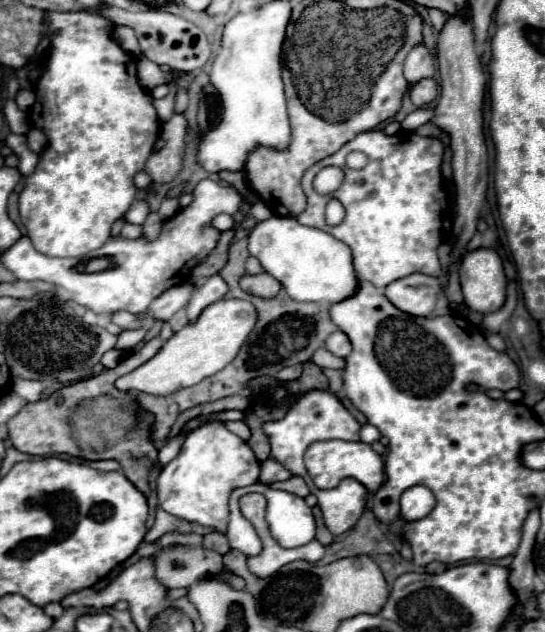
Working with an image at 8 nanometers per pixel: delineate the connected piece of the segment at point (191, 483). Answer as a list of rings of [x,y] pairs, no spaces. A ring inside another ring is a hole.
[[[208,422],[192,430],[180,454],[162,468],[156,480],[158,506],[172,516],[186,522],[210,526],[224,534],[228,524],[228,496],[238,486],[248,486],[258,480],[260,462],[252,448],[236,434],[232,434],[222,422]]]

